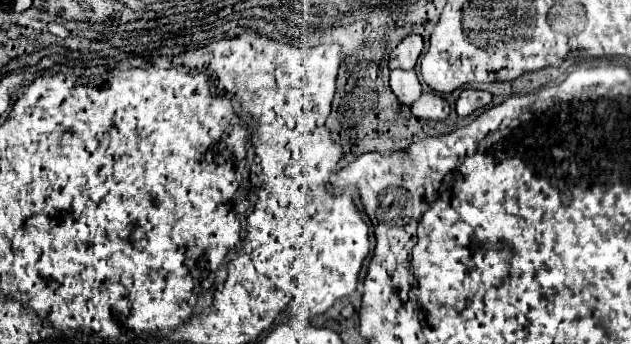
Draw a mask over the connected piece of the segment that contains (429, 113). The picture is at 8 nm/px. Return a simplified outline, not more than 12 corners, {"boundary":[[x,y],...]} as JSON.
{"boundary":[[424,92],[412,114],[424,120],[444,120],[448,102],[436,92]]}

